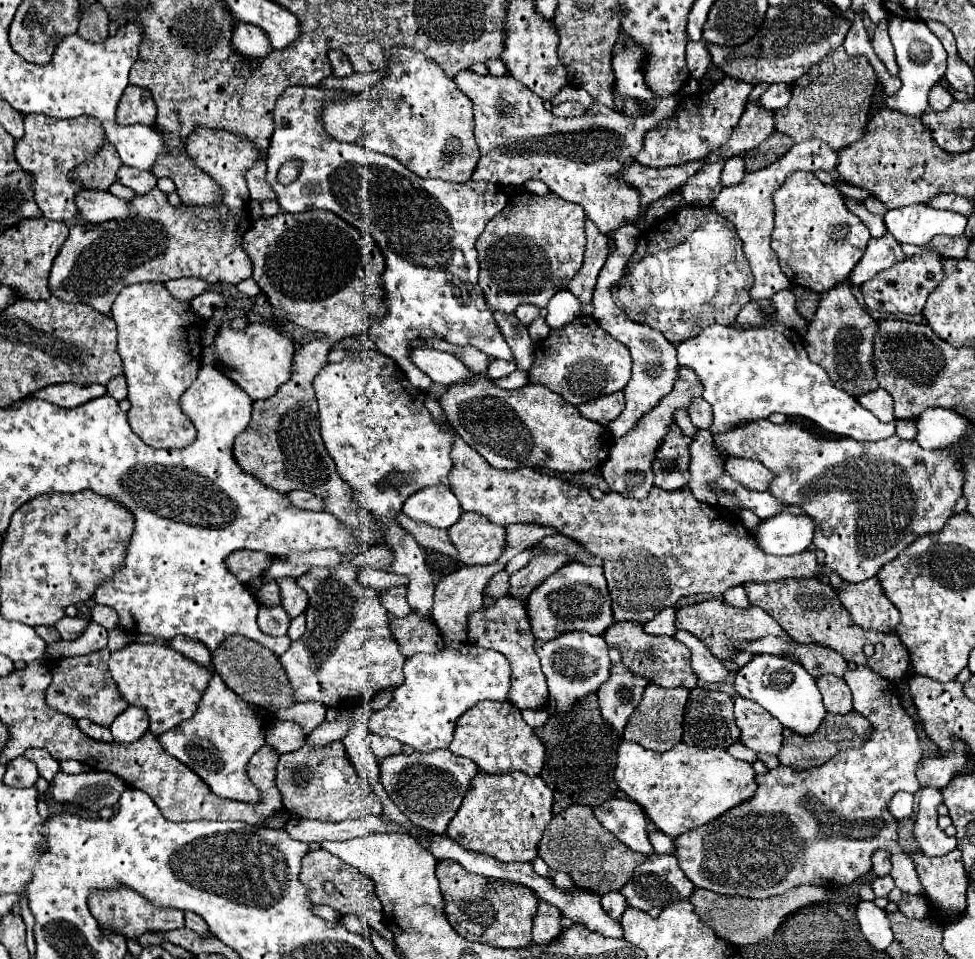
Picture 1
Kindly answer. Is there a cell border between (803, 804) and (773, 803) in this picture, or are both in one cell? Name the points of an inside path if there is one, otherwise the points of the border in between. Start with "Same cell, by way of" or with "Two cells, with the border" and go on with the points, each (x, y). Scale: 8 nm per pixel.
Same cell, by way of (786, 795)

